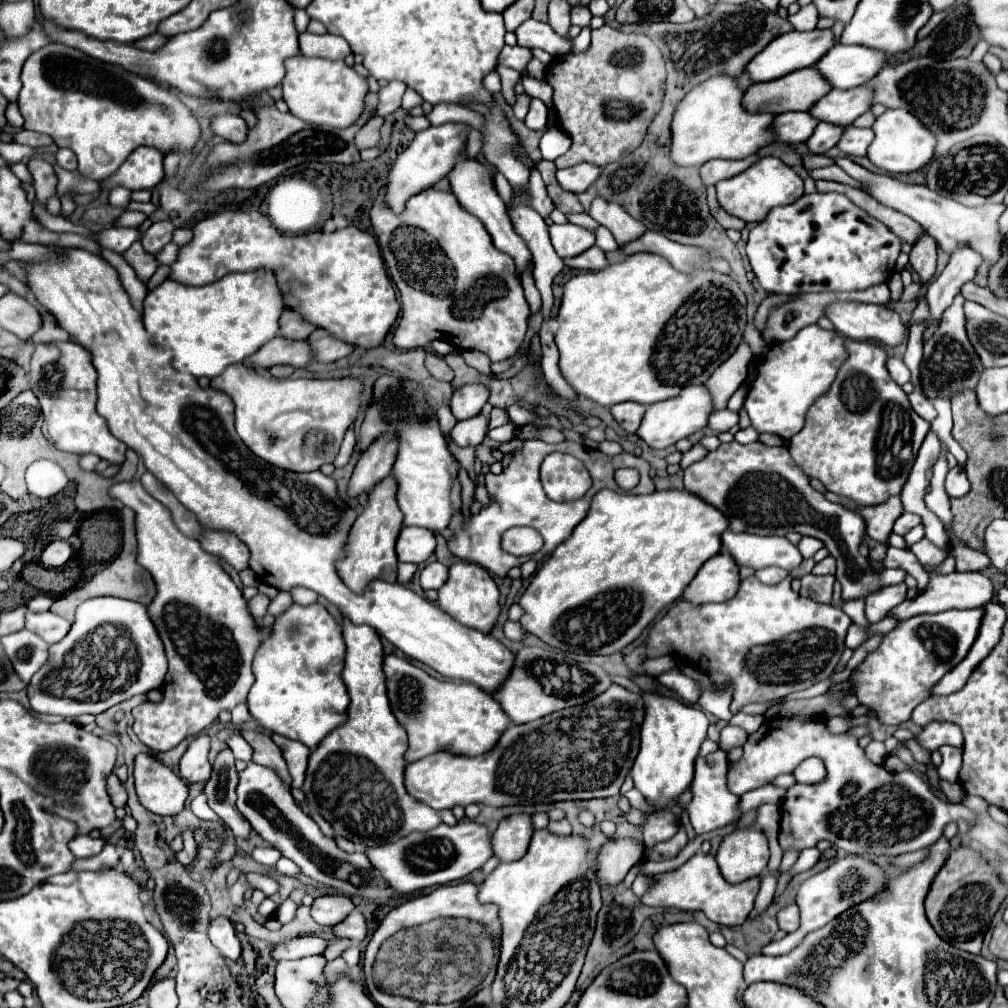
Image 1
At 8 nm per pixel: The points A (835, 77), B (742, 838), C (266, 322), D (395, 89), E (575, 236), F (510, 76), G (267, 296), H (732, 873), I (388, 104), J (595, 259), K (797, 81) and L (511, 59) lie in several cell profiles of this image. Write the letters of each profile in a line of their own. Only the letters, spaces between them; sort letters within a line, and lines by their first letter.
A
B H
C G
D I
E
F
J
K
L

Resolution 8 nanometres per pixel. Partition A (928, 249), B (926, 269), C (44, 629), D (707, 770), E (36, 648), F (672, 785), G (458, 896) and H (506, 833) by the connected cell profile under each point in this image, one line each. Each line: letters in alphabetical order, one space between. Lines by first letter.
A B
C
D
E
F
G
H

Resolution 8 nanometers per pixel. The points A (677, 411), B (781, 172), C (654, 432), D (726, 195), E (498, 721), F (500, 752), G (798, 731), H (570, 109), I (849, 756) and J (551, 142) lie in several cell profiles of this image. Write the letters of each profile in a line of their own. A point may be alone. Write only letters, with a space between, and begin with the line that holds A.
A C
B D
E
F
G I
H
J

